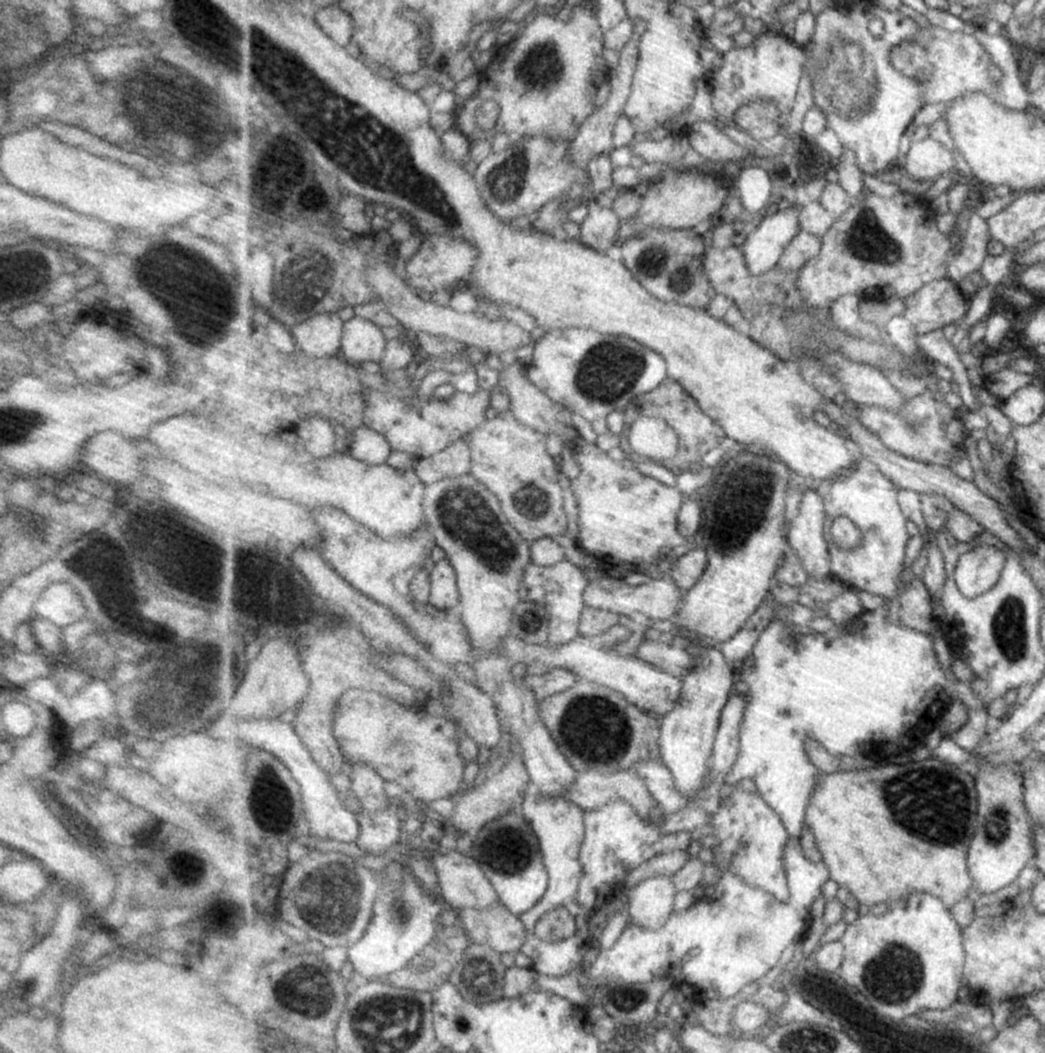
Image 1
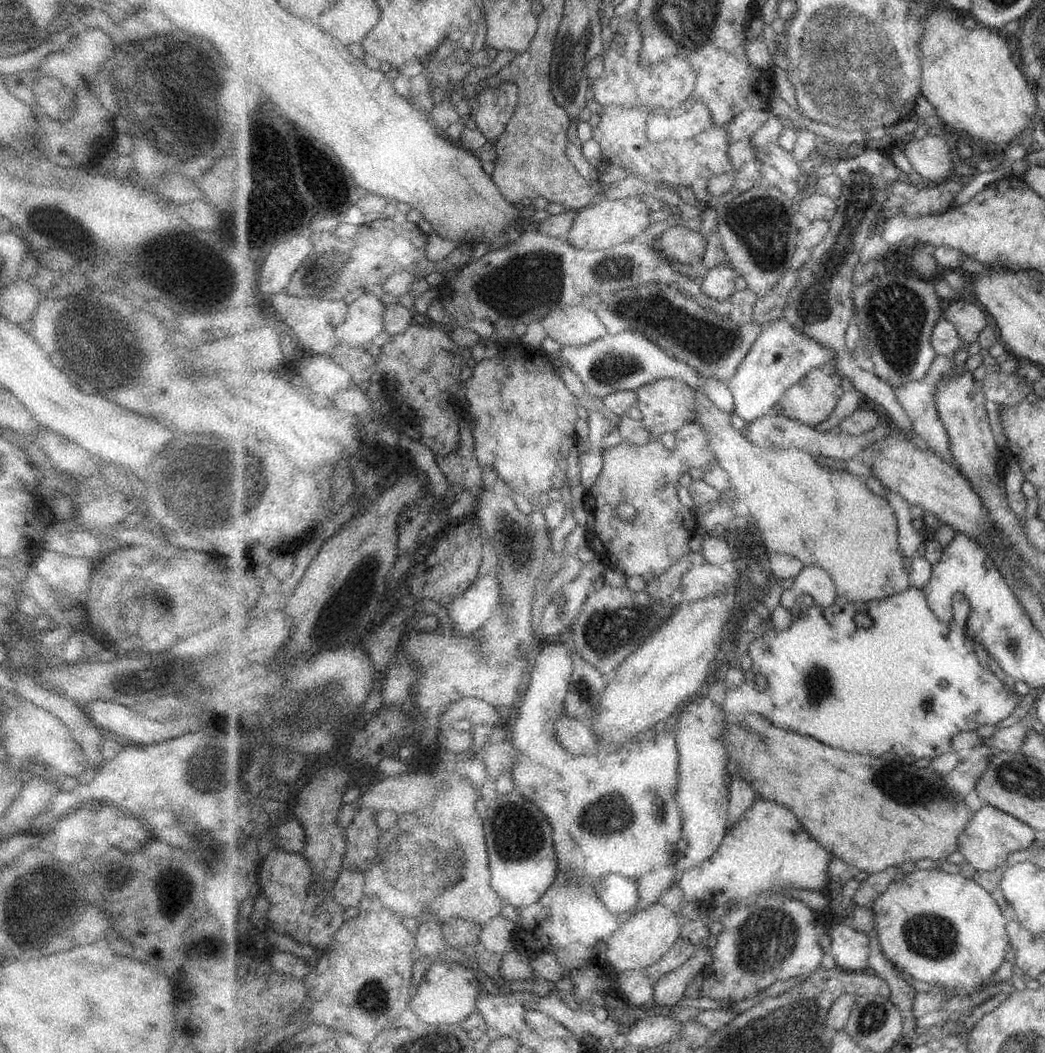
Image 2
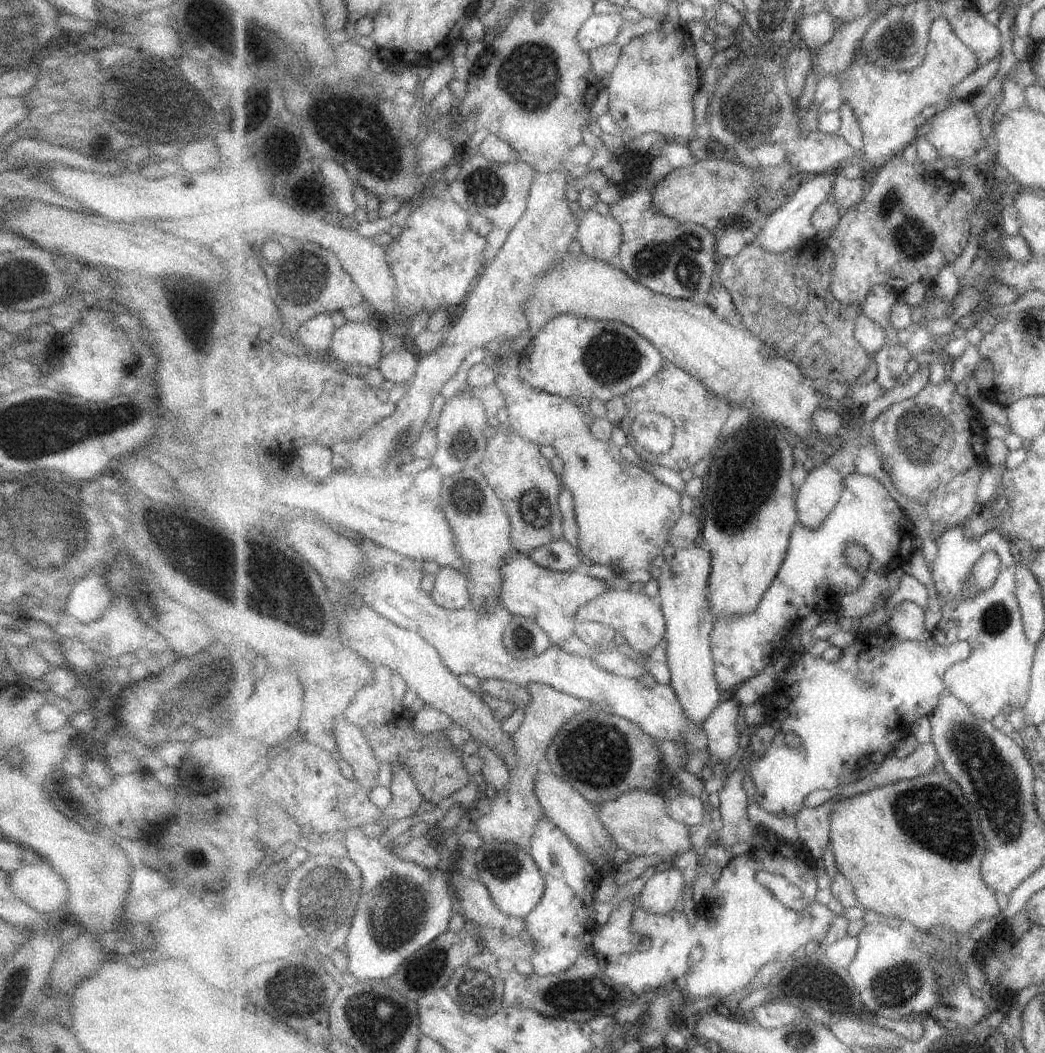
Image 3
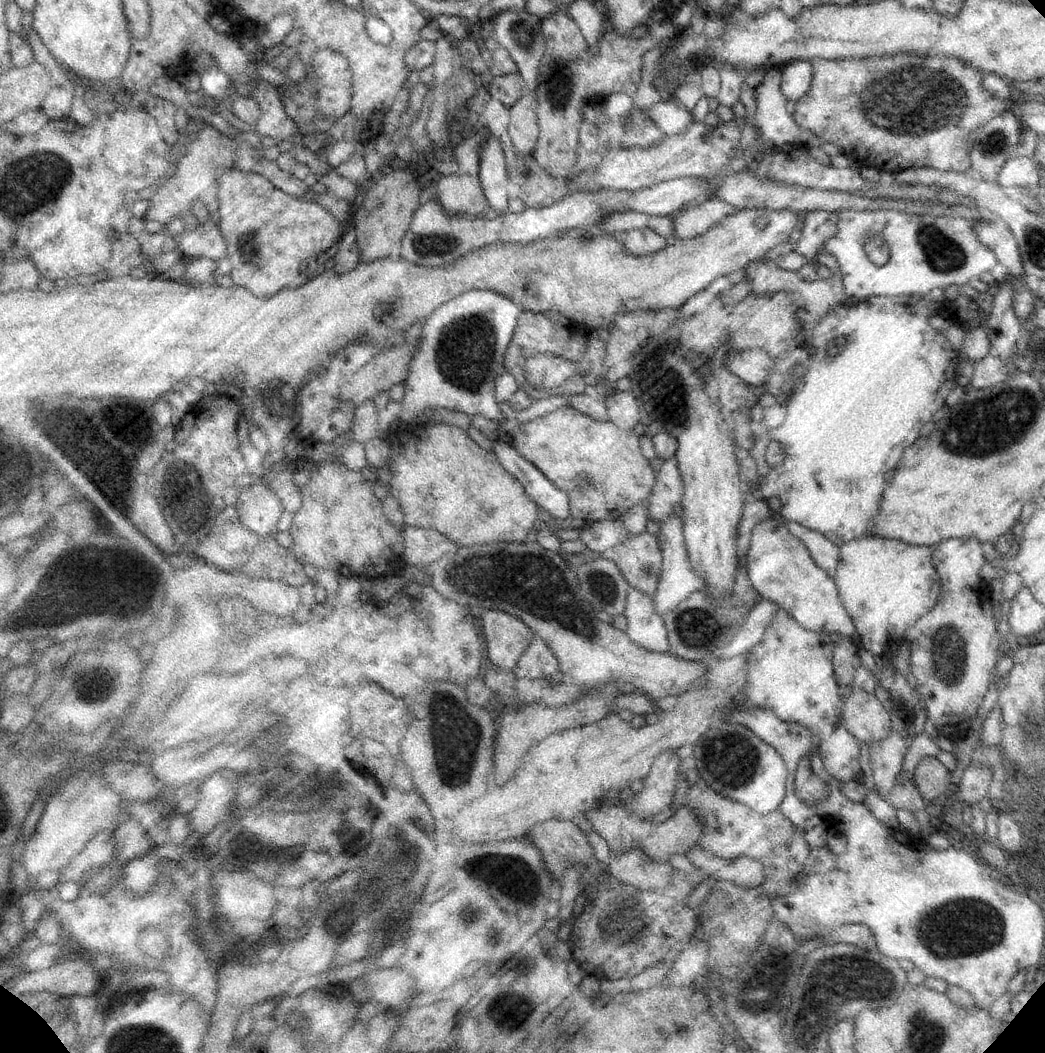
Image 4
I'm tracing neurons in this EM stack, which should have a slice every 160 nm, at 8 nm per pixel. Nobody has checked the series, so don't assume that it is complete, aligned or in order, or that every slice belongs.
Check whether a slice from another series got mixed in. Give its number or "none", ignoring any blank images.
none

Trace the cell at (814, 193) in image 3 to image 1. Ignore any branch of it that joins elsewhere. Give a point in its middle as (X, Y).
(765, 247)

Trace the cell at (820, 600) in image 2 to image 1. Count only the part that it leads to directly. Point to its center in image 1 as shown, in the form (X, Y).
(806, 536)

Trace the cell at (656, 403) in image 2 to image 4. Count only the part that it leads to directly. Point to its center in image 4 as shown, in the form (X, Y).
(538, 332)

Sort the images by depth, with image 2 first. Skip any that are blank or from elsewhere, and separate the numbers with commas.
2, 4, 1, 3

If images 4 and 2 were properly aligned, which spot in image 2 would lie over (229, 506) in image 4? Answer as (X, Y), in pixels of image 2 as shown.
(347, 303)

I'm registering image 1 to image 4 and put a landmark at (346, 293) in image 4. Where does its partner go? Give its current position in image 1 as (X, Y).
(560, 254)

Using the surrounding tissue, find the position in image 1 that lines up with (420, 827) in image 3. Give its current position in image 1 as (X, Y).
(422, 823)

